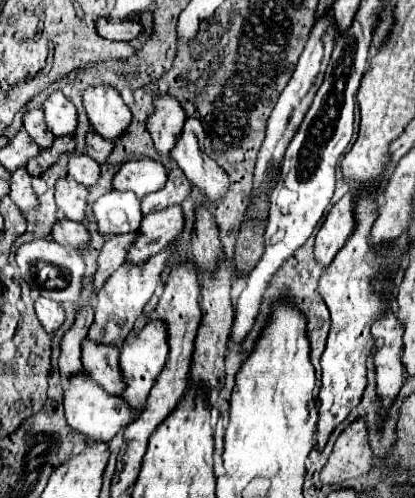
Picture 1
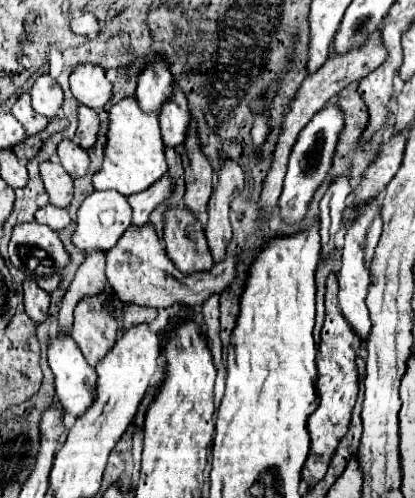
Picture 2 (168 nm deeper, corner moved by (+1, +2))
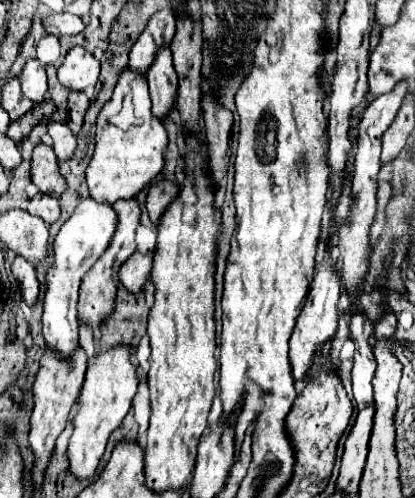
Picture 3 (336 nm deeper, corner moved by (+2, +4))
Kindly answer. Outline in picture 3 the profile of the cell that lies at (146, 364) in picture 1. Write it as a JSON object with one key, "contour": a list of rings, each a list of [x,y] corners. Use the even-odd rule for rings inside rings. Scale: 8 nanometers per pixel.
{"contour":[[[113,348],[105,354],[99,354],[91,360],[83,390],[81,390],[81,406],[73,418],[73,436],[69,438],[69,462],[71,474],[79,480],[93,478],[97,464],[105,452],[105,444],[109,434],[121,424],[125,414],[131,408],[133,396],[137,394],[137,366],[133,362],[133,354],[129,348]]]}

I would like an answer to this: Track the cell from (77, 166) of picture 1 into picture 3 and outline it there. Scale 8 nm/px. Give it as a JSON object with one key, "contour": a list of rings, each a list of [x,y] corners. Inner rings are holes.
{"contour":[[[47,120],[47,132],[53,140],[53,150],[55,150],[57,158],[59,160],[71,158],[71,154],[77,148],[77,140],[75,140],[75,134],[69,130],[69,126],[63,124],[63,122]]]}

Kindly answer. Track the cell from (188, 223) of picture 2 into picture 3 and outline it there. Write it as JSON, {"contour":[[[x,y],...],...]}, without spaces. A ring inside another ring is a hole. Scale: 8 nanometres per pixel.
{"contour":[[[157,178],[149,190],[147,190],[147,212],[153,224],[159,222],[159,216],[163,214],[163,210],[167,208],[167,204],[177,196],[177,184],[165,178]]]}

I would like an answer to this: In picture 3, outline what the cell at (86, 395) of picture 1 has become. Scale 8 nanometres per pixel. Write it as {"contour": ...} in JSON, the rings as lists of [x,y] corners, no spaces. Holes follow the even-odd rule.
{"contour":[[[93,198],[79,202],[73,216],[61,226],[53,242],[53,264],[47,270],[45,298],[43,298],[43,336],[51,350],[61,356],[75,352],[79,344],[77,334],[77,298],[79,284],[85,272],[97,262],[97,258],[109,246],[113,232],[117,228],[117,214],[109,204],[97,204]]]}

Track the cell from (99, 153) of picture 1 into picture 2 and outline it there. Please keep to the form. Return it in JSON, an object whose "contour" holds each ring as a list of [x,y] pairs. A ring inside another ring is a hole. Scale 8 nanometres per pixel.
{"contour":[[[80,106],[78,110],[78,116],[80,116],[80,124],[78,124],[78,138],[80,138],[80,146],[82,148],[92,148],[98,140],[98,130],[100,130],[100,120],[98,120],[98,114],[94,114],[94,110],[86,108],[86,106]]]}

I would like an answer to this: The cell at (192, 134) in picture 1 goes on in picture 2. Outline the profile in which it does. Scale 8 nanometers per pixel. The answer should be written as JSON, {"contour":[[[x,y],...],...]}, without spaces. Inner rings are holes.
{"contour":[[[174,84],[174,96],[170,102],[164,104],[160,112],[160,128],[162,128],[162,142],[164,148],[182,150],[182,142],[186,140],[186,122],[190,122],[190,108],[186,96]]]}

